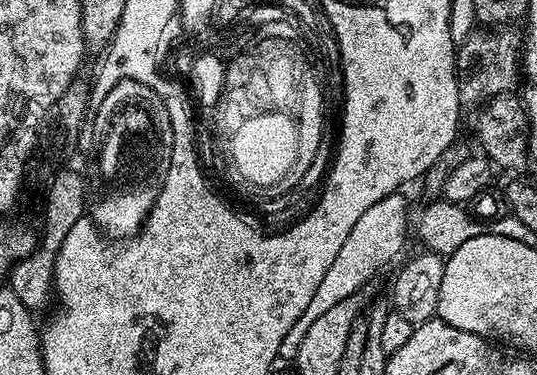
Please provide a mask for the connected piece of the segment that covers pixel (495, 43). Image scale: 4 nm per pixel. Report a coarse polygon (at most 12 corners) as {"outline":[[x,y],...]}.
{"outline":[[474,31],[457,46],[463,106],[519,84],[520,37]]}

